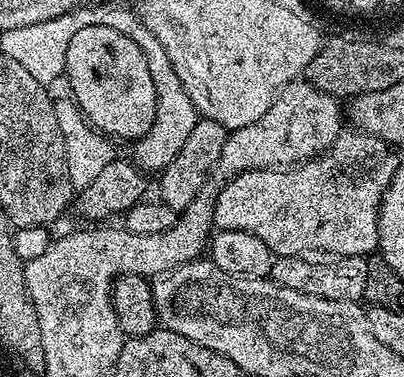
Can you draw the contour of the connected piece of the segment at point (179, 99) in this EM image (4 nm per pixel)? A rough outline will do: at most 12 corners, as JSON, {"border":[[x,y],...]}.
{"border":[[148,25],[136,45],[148,61],[156,121],[133,144],[143,172],[170,164],[200,116]]}

